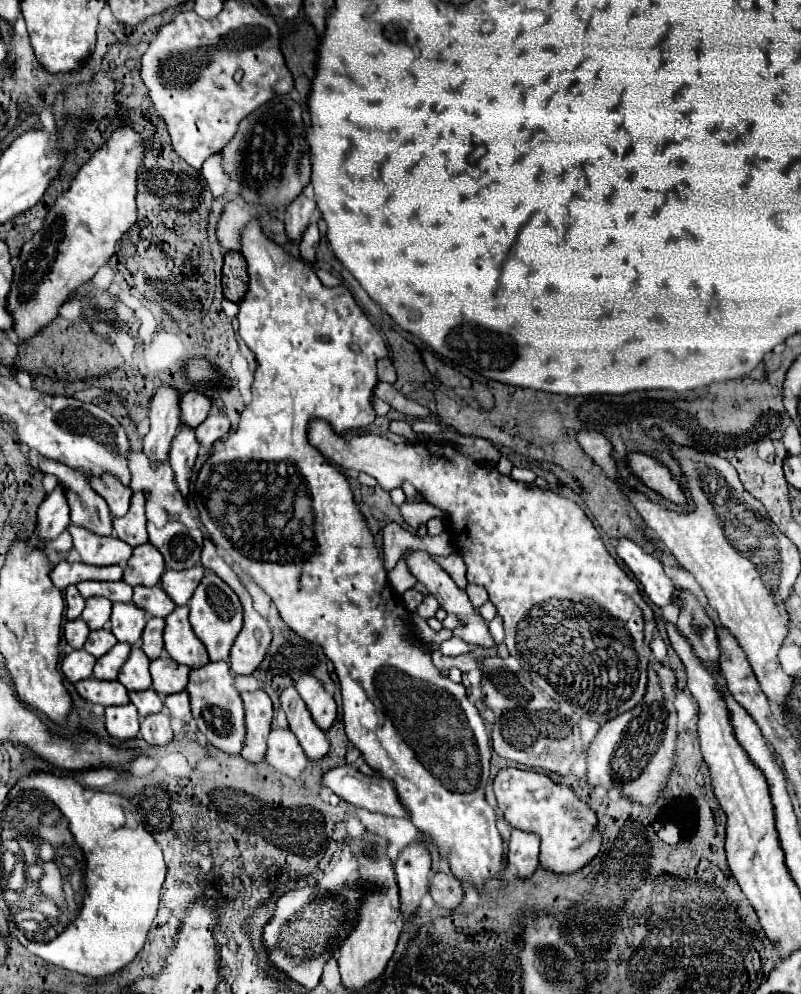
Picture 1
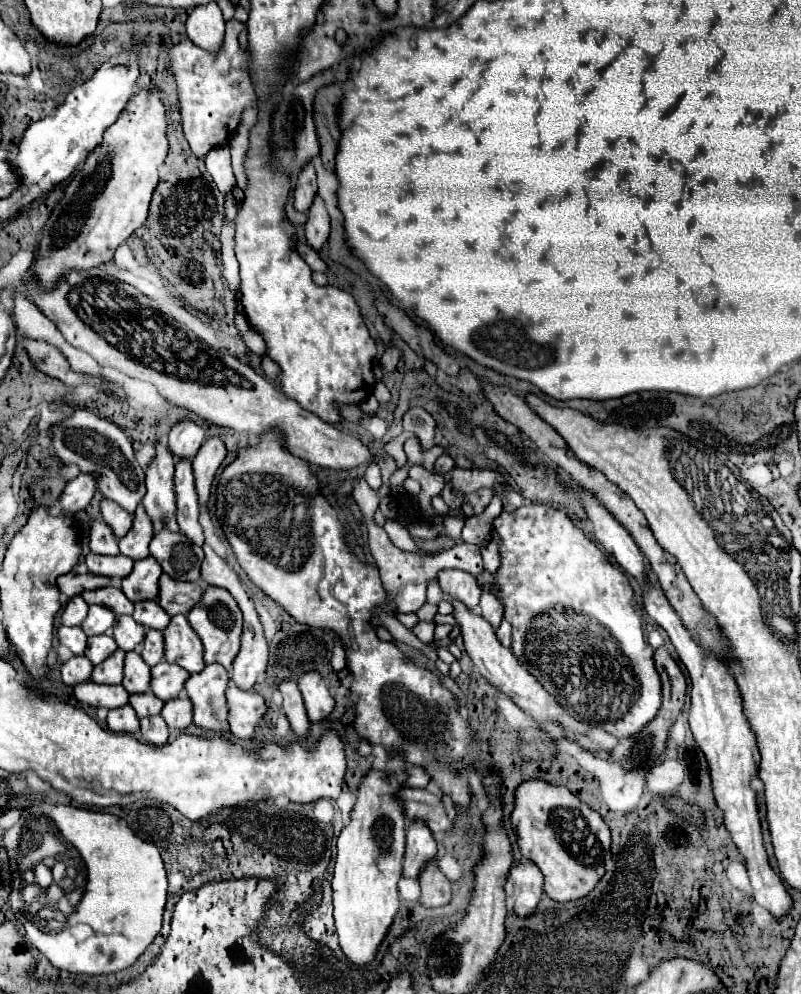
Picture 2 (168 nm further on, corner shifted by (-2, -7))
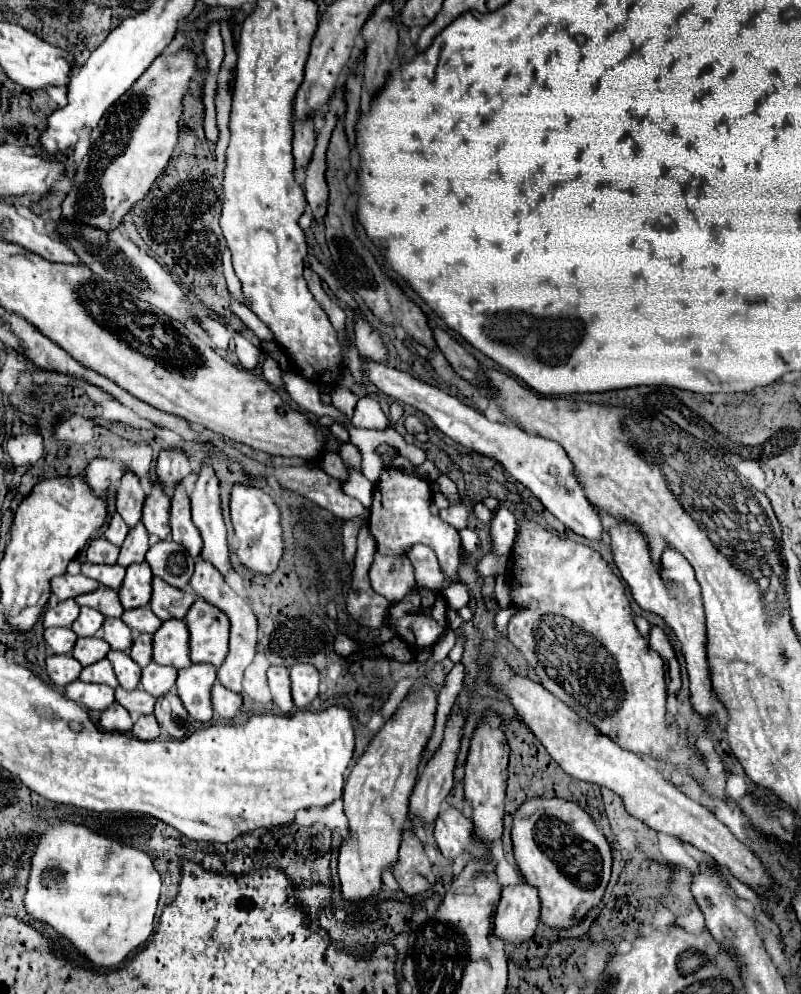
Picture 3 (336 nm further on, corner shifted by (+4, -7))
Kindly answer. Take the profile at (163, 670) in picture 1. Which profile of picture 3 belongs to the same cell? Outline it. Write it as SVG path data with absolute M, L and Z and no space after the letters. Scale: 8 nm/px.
M151 662L149 666L143 668L141 686L151 696L159 698L169 690L173 690L175 680L177 680L177 670L173 666L159 666L157 662Z

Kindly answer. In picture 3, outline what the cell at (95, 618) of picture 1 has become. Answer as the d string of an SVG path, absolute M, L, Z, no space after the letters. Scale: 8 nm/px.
M83 606L79 618L73 622L71 628L77 636L95 636L97 630L103 626L103 622L105 622L105 616L99 614L99 610Z

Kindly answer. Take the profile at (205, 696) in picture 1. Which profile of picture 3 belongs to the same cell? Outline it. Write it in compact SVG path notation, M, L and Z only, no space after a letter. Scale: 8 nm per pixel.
M191 664L189 668L179 670L177 694L193 720L213 720L211 686L215 684L215 678L217 668L211 664Z

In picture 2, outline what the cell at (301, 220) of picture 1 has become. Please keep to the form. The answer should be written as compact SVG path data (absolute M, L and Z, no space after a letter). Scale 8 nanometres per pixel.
M307 162L297 176L297 186L295 186L295 192L293 192L295 208L299 212L307 212L313 204L315 194L317 194L317 176L315 176L313 162Z

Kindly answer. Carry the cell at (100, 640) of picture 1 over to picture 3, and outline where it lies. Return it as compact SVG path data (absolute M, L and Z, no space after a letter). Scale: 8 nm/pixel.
M95 636L77 638L75 648L73 648L73 658L83 662L83 666L89 666L89 664L95 664L101 658L105 658L109 650L111 650L109 644L105 640L101 640L101 638L95 638Z

